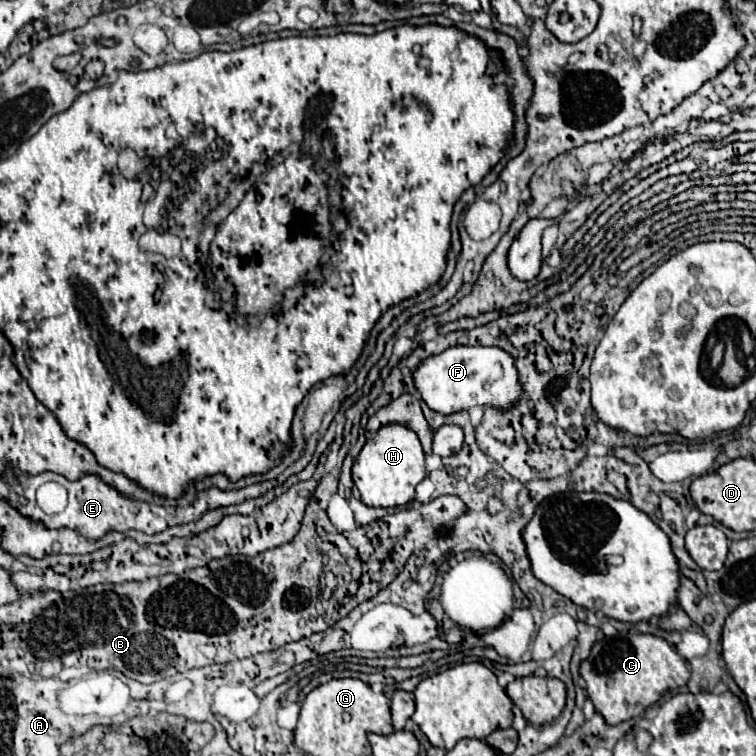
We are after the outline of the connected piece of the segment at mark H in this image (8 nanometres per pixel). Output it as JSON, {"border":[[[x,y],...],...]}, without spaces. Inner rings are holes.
{"border":[[[396,422],[382,426],[370,440],[366,440],[352,466],[352,480],[366,506],[402,506],[412,502],[414,488],[424,476],[424,452],[418,436]]]}

